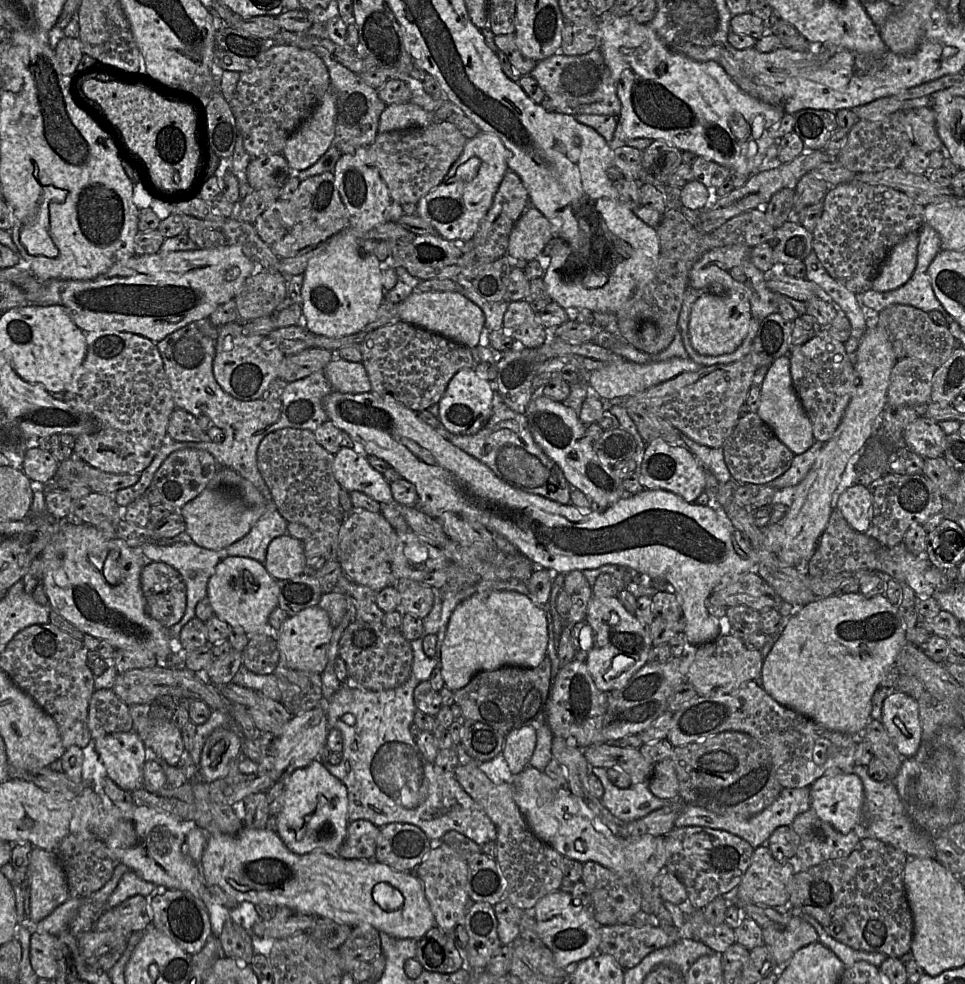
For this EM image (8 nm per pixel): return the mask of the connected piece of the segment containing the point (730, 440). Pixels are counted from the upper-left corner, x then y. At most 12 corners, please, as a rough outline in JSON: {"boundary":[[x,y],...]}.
{"boundary":[[756,412],[739,417],[723,444],[739,483],[766,485],[794,454]]}

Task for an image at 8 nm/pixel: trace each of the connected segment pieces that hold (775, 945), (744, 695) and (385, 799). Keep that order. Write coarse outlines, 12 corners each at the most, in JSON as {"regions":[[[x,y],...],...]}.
{"regions":[[[792,917],[784,929],[763,928],[778,966],[820,942],[812,925]],[[756,681],[674,712],[684,746],[745,732],[783,788],[853,773],[864,733],[829,730]],[[410,641],[409,679],[346,692],[338,765],[348,822],[451,830],[478,845],[495,824],[422,754],[414,690],[437,656]]]}

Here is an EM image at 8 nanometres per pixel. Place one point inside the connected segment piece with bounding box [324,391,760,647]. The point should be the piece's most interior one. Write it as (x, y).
(694, 549)

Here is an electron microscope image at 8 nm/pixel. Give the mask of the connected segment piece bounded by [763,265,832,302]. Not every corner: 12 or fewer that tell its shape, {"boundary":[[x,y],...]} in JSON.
{"boundary":[[776,265],[763,273],[767,288],[803,302],[832,302],[816,283],[793,278]]}

